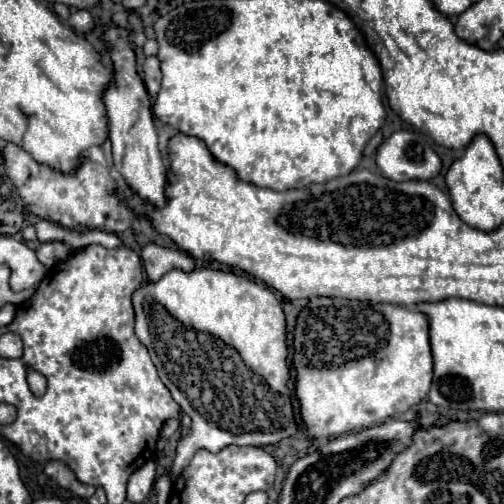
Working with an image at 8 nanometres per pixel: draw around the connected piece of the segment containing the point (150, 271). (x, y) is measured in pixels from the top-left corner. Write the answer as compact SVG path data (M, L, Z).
M149 244L141 250L141 260L147 272L147 278L151 282L157 282L161 276L165 276L171 270L183 270L183 272L191 272L195 268L195 262L189 254L181 252L181 250L173 250L173 248L163 248L163 246L155 246Z

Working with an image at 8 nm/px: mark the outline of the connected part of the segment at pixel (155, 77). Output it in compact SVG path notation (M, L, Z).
M157 56L145 58L143 72L145 72L145 88L147 88L149 96L155 98L157 92L159 92L159 86L161 86L161 68L159 68Z

